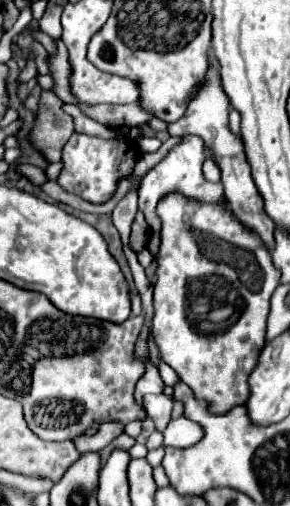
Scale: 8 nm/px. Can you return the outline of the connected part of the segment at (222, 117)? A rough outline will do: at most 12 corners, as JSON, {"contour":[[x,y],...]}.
{"contour":[[210,55],[200,91],[168,123],[194,133],[220,167],[234,217],[272,249],[274,221],[228,127],[230,99]]}

